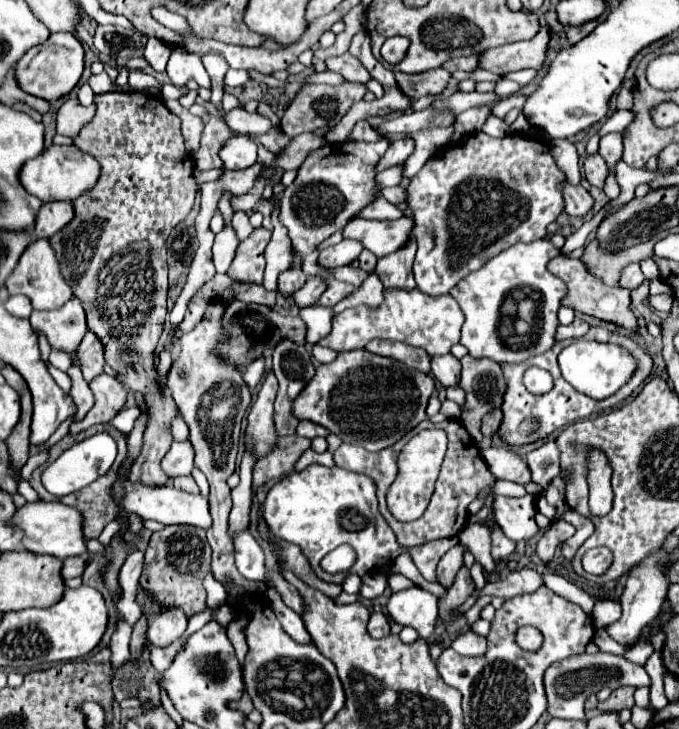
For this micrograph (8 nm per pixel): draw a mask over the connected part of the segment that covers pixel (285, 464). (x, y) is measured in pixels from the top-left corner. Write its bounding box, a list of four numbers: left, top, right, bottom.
[252,435,310,496]

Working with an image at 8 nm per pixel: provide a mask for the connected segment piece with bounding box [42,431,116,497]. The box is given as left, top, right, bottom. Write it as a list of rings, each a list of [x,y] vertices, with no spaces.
[[[102,431],[102,433],[96,433],[94,437],[84,439],[82,443],[66,449],[52,465],[46,467],[46,471],[42,473],[42,483],[50,493],[62,497],[62,495],[78,491],[78,489],[84,489],[86,485],[94,483],[98,477],[106,475],[106,471],[112,467],[114,459],[116,459],[116,441],[110,437],[108,431]]]

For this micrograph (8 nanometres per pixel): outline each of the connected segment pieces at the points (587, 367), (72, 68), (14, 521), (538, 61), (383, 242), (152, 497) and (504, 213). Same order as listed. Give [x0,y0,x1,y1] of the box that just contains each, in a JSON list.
[[558,341,636,399],[14,33,84,101],[6,501,86,559],[480,27,550,75],[342,217,412,257],[122,481,212,529],[406,133,566,295]]

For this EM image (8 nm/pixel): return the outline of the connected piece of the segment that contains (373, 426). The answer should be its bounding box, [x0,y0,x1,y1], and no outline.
[294,349,434,451]

